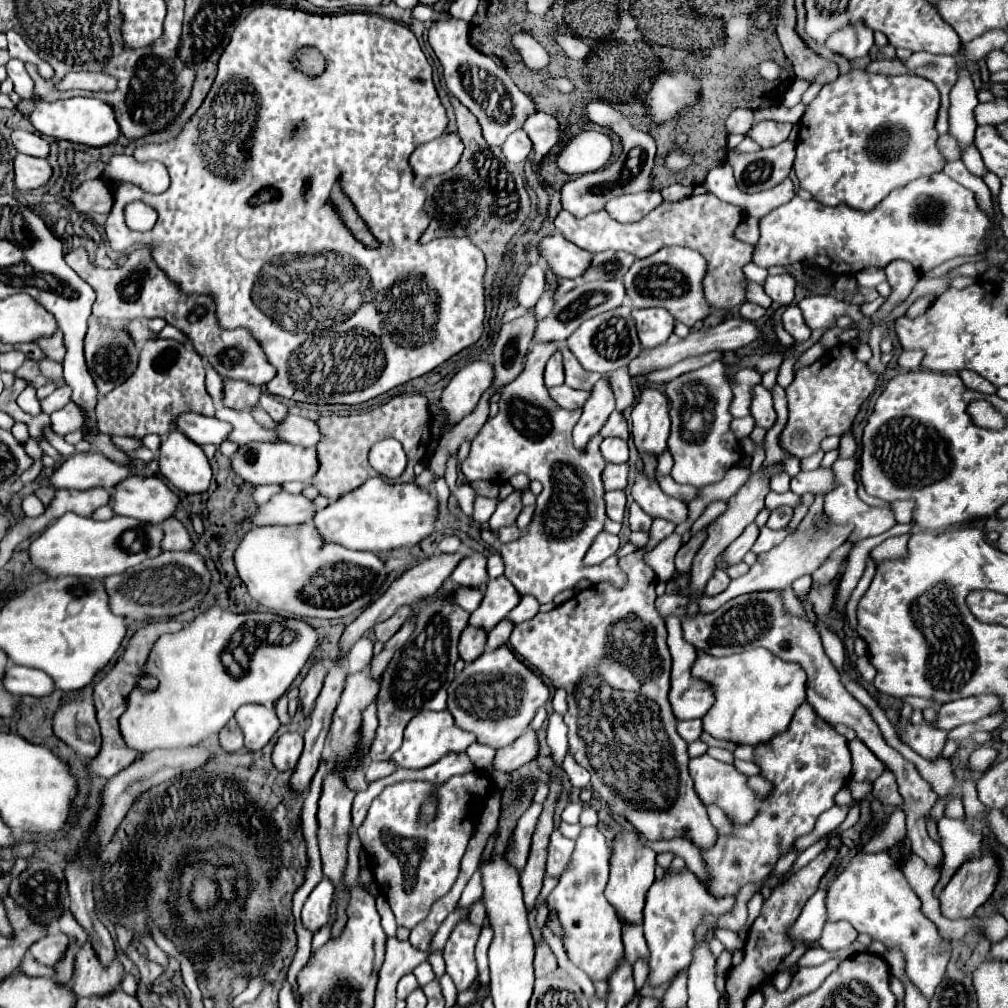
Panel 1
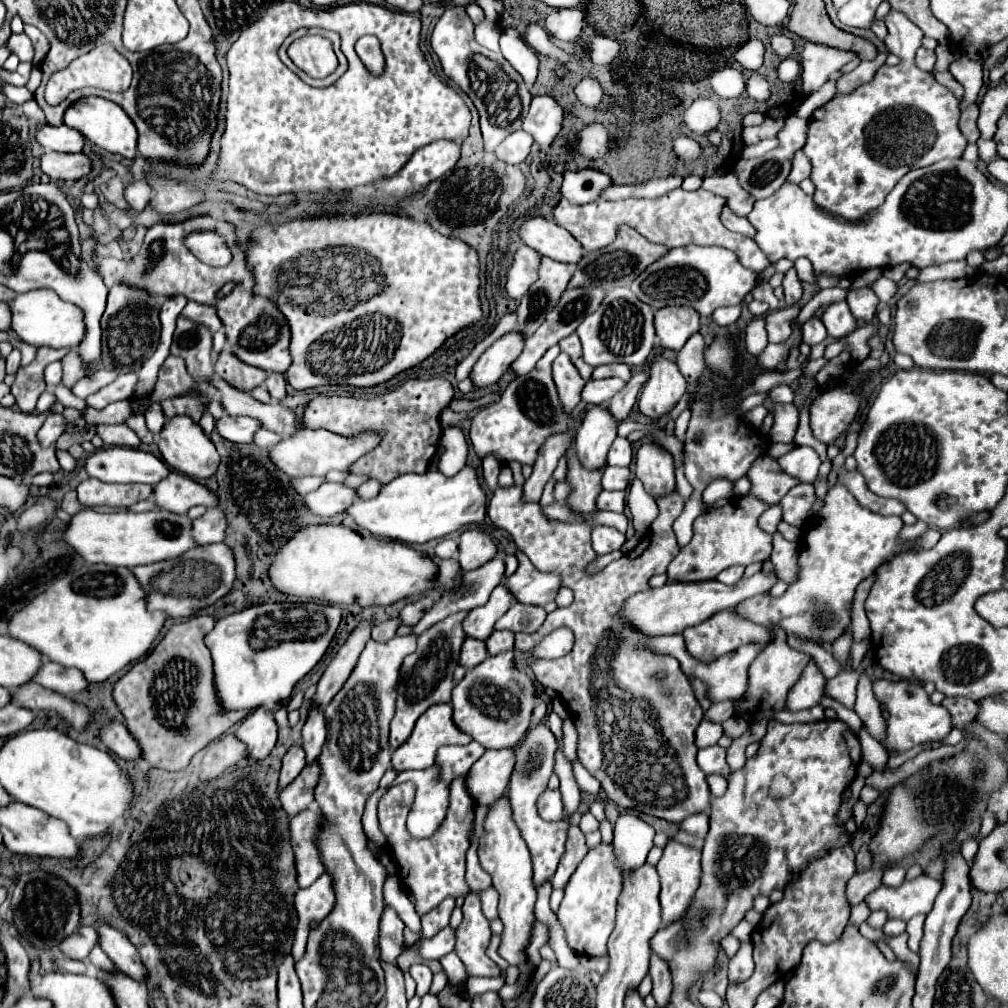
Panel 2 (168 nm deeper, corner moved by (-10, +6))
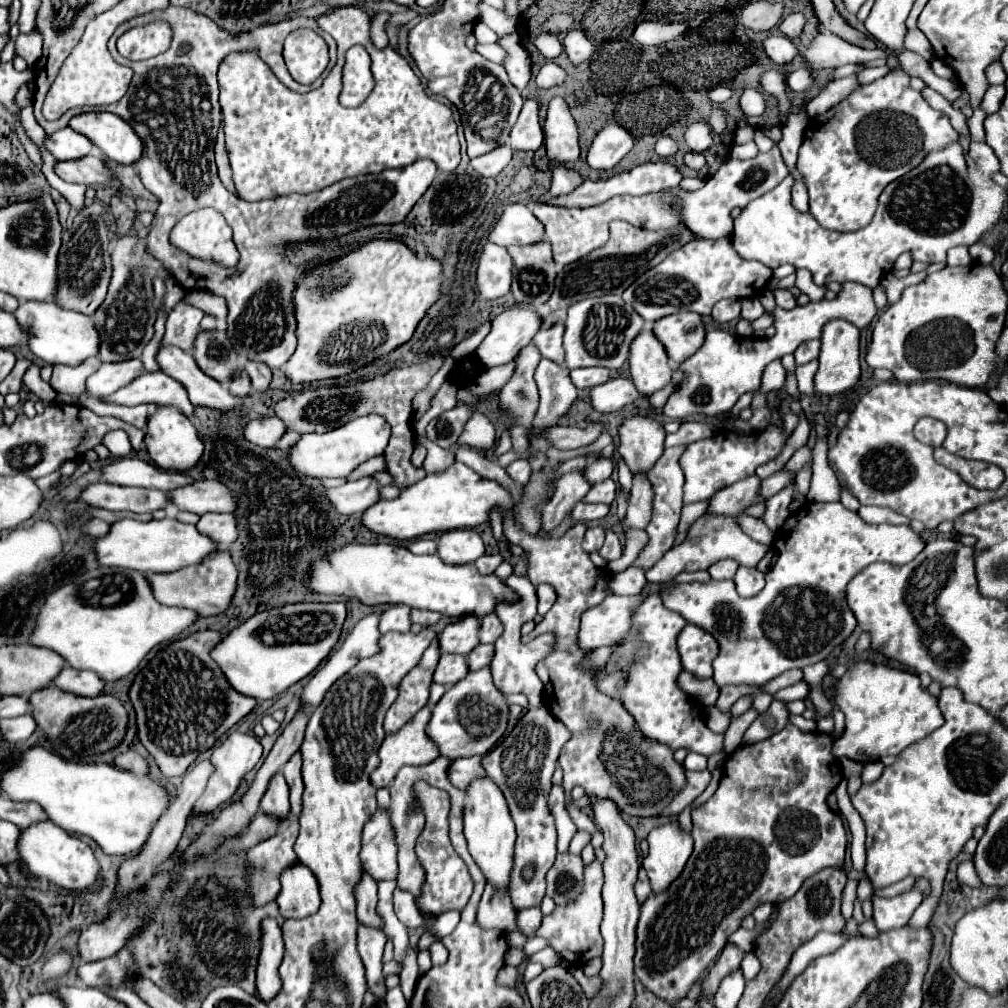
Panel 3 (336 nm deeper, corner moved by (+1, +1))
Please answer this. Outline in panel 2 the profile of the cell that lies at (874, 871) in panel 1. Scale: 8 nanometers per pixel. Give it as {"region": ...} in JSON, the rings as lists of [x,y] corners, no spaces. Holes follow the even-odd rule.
{"region":[[[920,875],[912,881],[904,881],[896,889],[880,885],[866,897],[866,903],[872,911],[884,909],[888,913],[888,919],[908,921],[918,913],[930,913],[940,887],[942,885],[936,879]]]}

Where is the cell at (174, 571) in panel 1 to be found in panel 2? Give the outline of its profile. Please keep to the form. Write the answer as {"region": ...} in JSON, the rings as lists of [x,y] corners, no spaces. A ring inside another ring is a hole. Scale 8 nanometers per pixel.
{"region":[[[226,543],[202,545],[172,561],[140,565],[140,567],[134,567],[132,571],[148,595],[148,609],[168,611],[168,615],[174,619],[192,617],[198,611],[214,605],[232,589],[232,583],[236,579],[234,551],[230,551]]]}

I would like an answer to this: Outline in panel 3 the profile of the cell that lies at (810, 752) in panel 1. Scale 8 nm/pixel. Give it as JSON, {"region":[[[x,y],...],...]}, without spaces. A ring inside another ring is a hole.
{"region":[[[787,724],[763,742],[741,746],[725,760],[717,792],[691,812],[695,850],[675,884],[659,896],[651,894],[647,904],[641,906],[637,926],[635,976],[669,1006],[683,1000],[689,988],[707,974],[729,936],[759,904],[779,904],[791,898],[803,880],[821,868],[843,866],[847,848],[845,826],[841,816],[827,806],[827,796],[843,780],[841,762],[833,754],[833,744],[835,738],[831,734],[805,734],[797,726]]]}

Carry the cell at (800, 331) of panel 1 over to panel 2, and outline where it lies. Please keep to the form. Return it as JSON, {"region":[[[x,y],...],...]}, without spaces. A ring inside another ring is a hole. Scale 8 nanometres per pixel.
{"region":[[[808,319],[802,325],[802,337],[804,337],[804,343],[808,343],[810,347],[822,343],[826,339],[826,327],[824,327],[824,323],[820,319]]]}

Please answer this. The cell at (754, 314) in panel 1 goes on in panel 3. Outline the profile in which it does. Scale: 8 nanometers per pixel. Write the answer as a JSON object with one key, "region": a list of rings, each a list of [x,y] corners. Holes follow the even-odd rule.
{"region":[[[745,298],[745,300],[741,300],[741,318],[753,322],[753,320],[757,320],[763,314],[765,314],[765,308],[761,306],[761,302],[757,298]]]}

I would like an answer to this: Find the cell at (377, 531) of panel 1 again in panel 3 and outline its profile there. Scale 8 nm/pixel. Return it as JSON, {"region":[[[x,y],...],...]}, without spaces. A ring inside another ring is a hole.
{"region":[[[455,460],[447,470],[431,472],[423,480],[403,488],[397,498],[375,502],[363,512],[361,524],[375,534],[391,536],[395,540],[413,540],[431,532],[473,528],[481,522],[487,522],[489,510],[495,504],[507,512],[507,508],[511,508],[511,496],[507,496],[499,484],[483,480],[475,470]]]}

